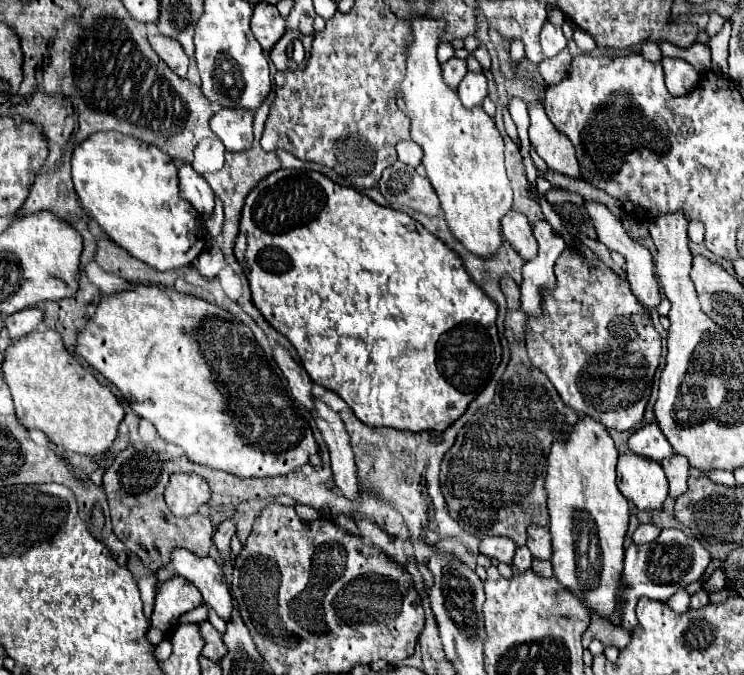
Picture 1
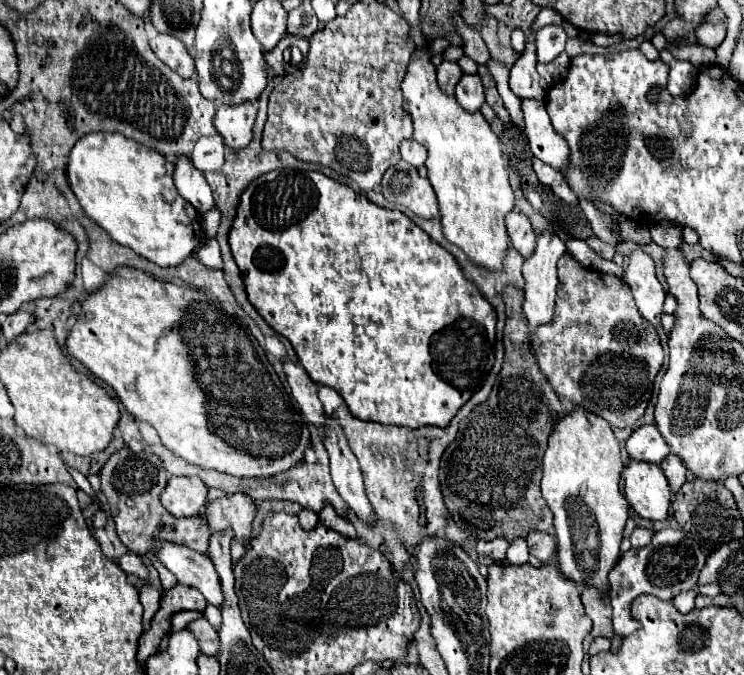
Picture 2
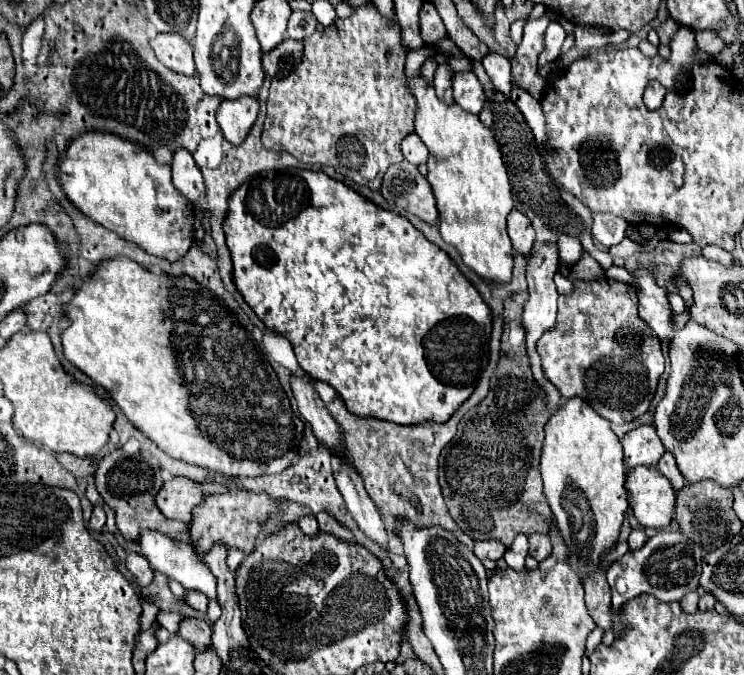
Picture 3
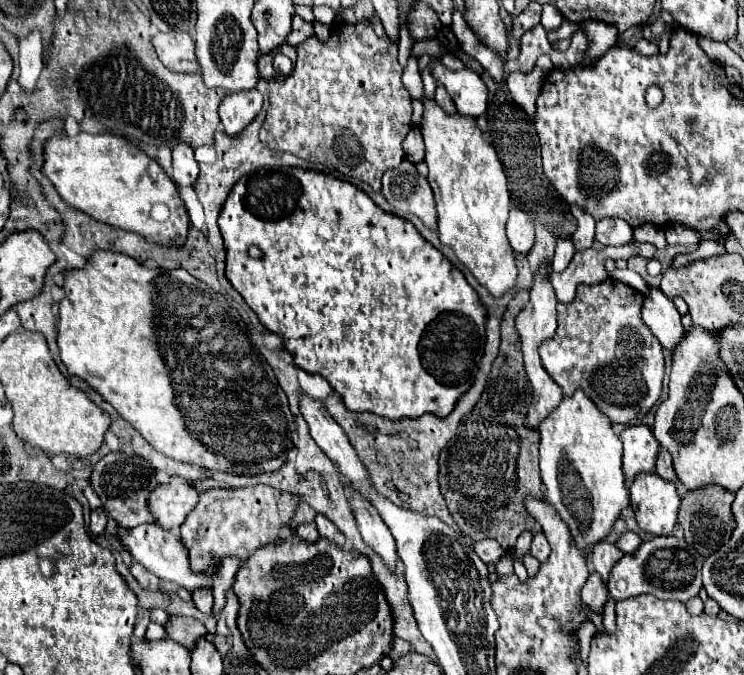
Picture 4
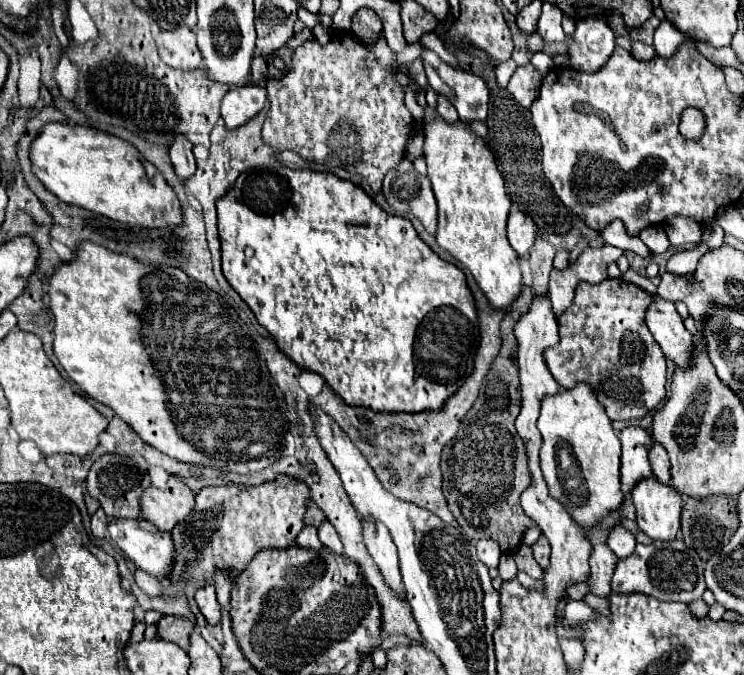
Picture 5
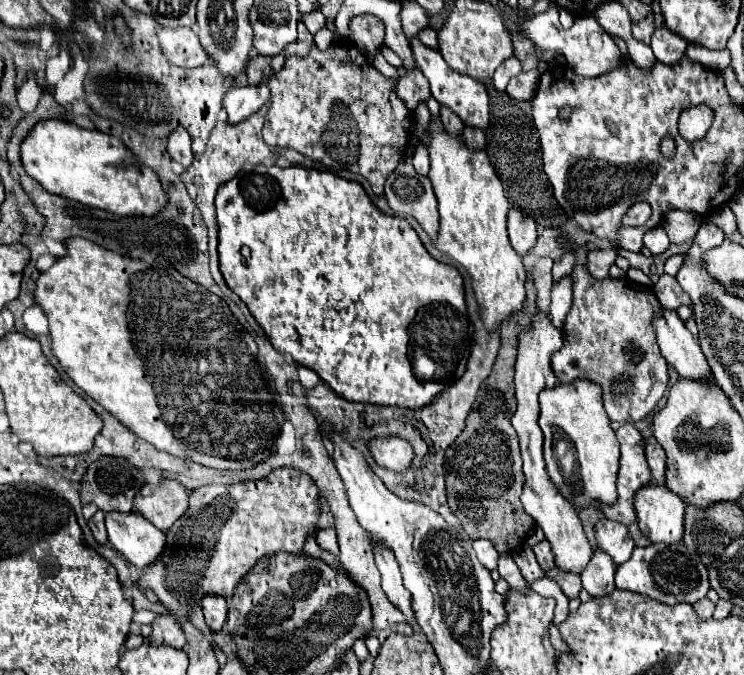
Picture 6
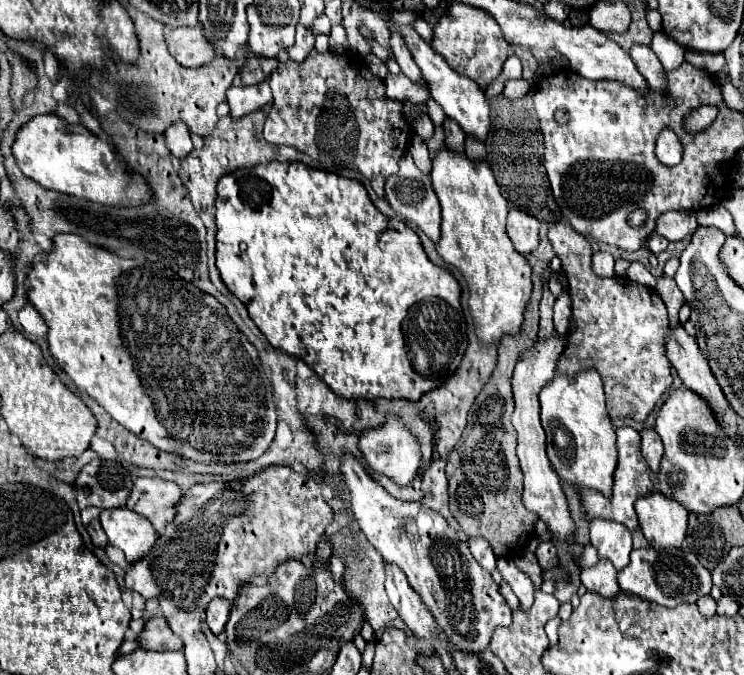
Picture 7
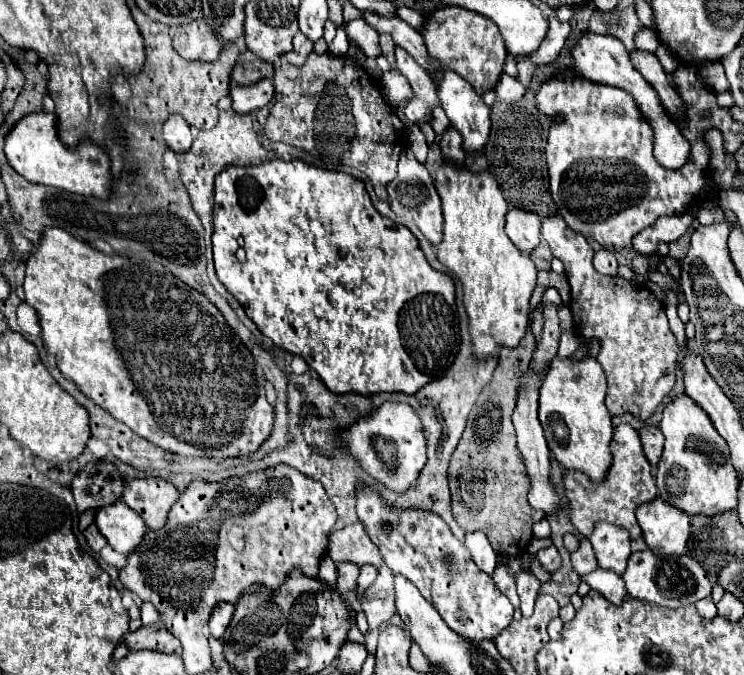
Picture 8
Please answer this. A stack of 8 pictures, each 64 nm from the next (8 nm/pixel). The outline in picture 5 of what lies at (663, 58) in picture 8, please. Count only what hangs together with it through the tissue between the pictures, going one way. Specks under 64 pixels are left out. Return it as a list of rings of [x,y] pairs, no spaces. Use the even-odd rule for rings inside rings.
[[[662,20],[660,26],[654,32],[654,50],[658,56],[668,58],[672,54],[676,54],[678,46],[686,40],[686,36],[682,32],[678,32],[668,20]]]

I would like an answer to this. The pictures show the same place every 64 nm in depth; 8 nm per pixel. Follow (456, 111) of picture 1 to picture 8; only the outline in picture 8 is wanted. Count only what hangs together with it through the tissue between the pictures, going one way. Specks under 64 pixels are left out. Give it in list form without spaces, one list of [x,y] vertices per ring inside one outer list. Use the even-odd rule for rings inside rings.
[[[442,164],[436,174],[436,190],[442,198],[444,210],[444,240],[436,248],[438,262],[452,270],[464,288],[462,304],[468,314],[468,330],[472,338],[472,356],[474,360],[488,360],[498,354],[500,348],[516,348],[524,338],[528,328],[528,312],[530,312],[530,296],[536,286],[536,266],[528,254],[522,254],[504,232],[504,216],[506,216],[506,200],[496,184],[496,180],[484,174],[470,174],[466,168],[456,170],[452,164]]]

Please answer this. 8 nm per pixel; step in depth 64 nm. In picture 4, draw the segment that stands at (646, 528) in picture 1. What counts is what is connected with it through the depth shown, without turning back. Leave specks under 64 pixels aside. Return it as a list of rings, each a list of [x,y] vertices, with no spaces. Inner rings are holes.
[[[624,532],[624,534],[618,538],[616,546],[622,550],[622,554],[630,554],[630,552],[634,552],[634,550],[640,546],[640,536],[634,534],[634,532]]]

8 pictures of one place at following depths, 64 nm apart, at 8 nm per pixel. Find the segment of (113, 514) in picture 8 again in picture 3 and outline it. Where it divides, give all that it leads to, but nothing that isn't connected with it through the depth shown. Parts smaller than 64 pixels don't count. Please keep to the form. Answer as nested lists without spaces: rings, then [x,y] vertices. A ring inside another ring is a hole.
[[[156,530],[140,532],[136,542],[140,544],[140,552],[148,560],[152,570],[158,570],[166,578],[180,582],[186,590],[198,590],[198,592],[204,592],[208,598],[216,598],[216,580],[214,580],[212,572],[208,570],[208,566],[202,560],[198,560],[198,556],[194,554],[194,548],[190,544],[178,542]]]

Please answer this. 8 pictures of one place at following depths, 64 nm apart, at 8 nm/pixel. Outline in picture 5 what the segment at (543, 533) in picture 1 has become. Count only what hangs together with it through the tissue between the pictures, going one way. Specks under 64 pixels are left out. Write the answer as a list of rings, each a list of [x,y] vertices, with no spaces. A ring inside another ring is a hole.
[[[540,536],[540,540],[532,546],[532,550],[534,550],[536,562],[538,562],[542,568],[548,568],[548,564],[550,564],[550,544],[548,544],[548,540],[546,540],[544,536]]]

